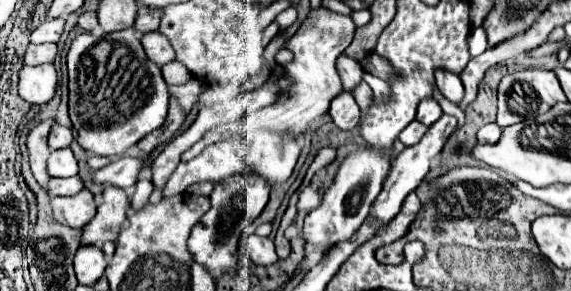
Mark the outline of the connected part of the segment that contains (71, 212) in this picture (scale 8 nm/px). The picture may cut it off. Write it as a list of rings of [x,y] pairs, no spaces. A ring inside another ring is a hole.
[[[83,188],[75,196],[53,196],[51,206],[55,220],[71,228],[83,228],[87,222],[93,220],[97,212],[95,196],[87,188]]]

